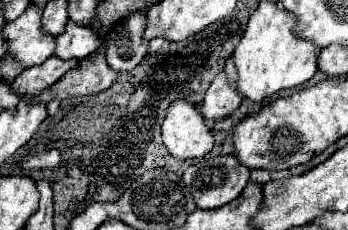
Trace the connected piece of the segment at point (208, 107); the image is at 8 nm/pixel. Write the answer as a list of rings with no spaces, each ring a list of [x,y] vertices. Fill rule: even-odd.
[[[219,73],[205,93],[201,113],[209,121],[221,121],[241,105],[241,99],[243,97],[239,95],[239,91],[227,83],[225,73]]]

